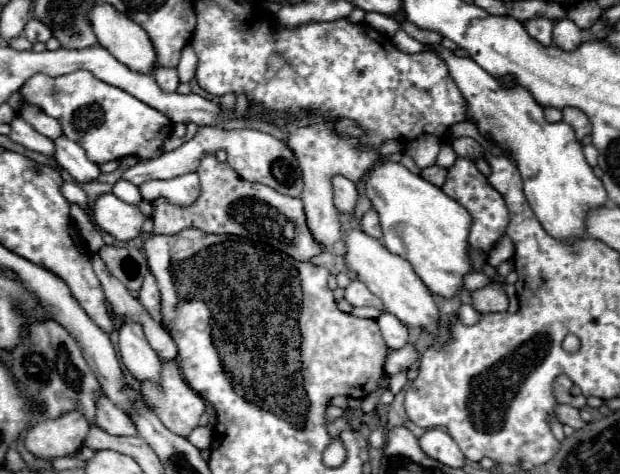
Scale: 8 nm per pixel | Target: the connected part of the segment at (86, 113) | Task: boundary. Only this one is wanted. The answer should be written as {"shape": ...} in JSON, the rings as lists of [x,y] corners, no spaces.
{"shape":[[[76,71],[76,73],[60,75],[60,77],[48,77],[48,75],[36,73],[24,83],[24,87],[20,91],[24,95],[24,101],[42,107],[44,113],[58,119],[60,127],[62,127],[62,133],[68,139],[76,141],[86,151],[88,159],[96,165],[102,165],[106,161],[116,161],[116,159],[128,157],[128,155],[142,157],[142,159],[160,157],[162,155],[162,145],[164,145],[166,137],[172,133],[172,127],[174,127],[174,123],[162,111],[142,103],[134,95],[130,95],[130,93],[126,93],[126,91],[114,87],[114,85],[108,85],[108,83],[96,79],[88,71]]]}

